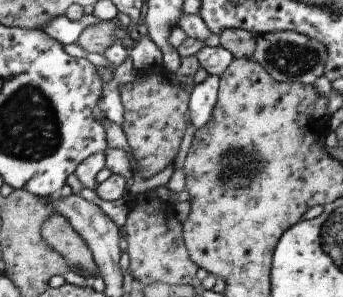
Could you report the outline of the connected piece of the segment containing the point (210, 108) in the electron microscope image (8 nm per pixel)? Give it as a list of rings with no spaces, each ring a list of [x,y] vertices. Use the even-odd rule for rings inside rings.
[[[209,74],[208,77],[191,90],[191,121],[196,129],[203,128],[211,121],[219,102],[221,76]]]

